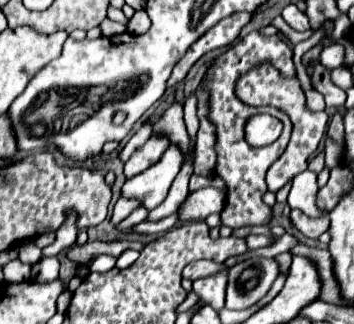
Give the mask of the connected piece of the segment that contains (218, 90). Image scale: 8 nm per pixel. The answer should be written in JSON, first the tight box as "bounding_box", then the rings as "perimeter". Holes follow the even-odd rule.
{"bounding_box":[206,31,296,229],"perimeter":[[[260,31],[248,33],[240,43],[226,49],[220,57],[214,59],[214,63],[206,71],[208,73],[206,77],[210,77],[210,81],[206,85],[208,85],[210,95],[212,95],[212,99],[210,99],[210,121],[216,125],[216,133],[218,133],[216,135],[216,153],[218,153],[216,169],[220,169],[218,173],[222,175],[222,179],[226,181],[226,187],[228,187],[226,207],[222,209],[220,217],[222,217],[222,225],[226,225],[230,229],[238,229],[238,227],[244,227],[244,225],[264,225],[264,223],[270,221],[270,207],[262,203],[262,195],[266,193],[266,171],[284,153],[288,139],[290,139],[290,131],[292,131],[292,123],[290,123],[288,115],[282,113],[280,109],[278,111],[274,107],[252,109],[252,107],[244,105],[242,101],[238,101],[234,97],[236,79],[262,61],[272,63],[279,71],[282,71],[284,77],[296,75],[294,63],[292,63],[292,47],[286,41],[282,41],[278,35],[266,37]],[[256,111],[270,113],[272,117],[280,119],[282,125],[284,125],[282,135],[272,145],[260,147],[260,149],[250,147],[244,139],[246,119],[250,119],[250,115],[254,115]]]}

